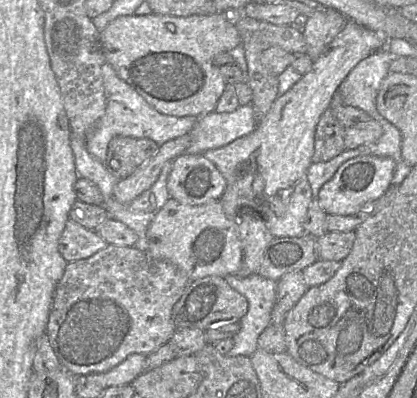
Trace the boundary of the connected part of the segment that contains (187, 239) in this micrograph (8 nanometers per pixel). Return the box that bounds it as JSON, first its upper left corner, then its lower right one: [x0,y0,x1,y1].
[146,198,242,280]

